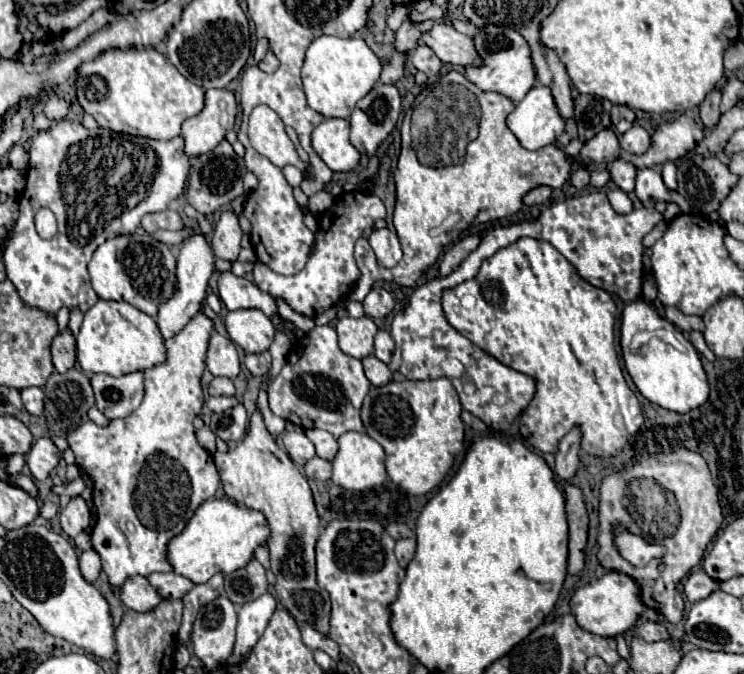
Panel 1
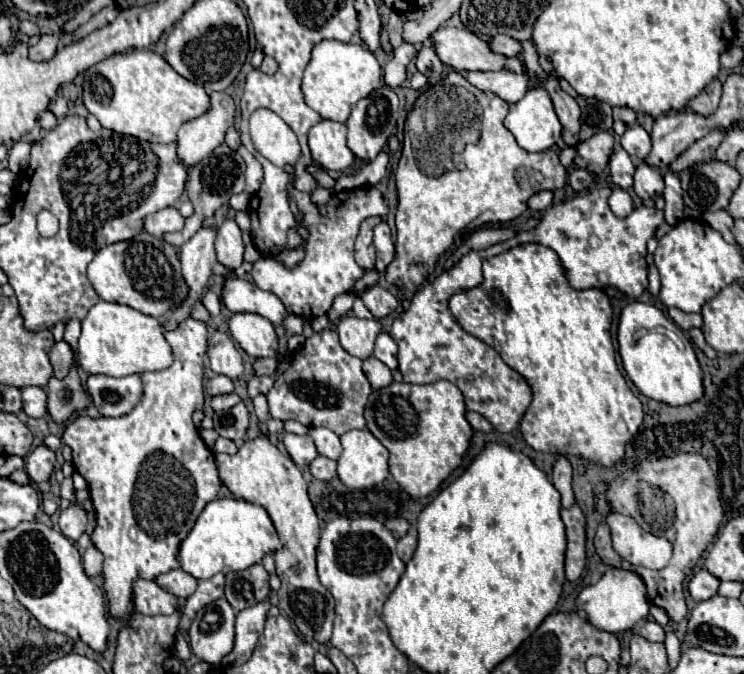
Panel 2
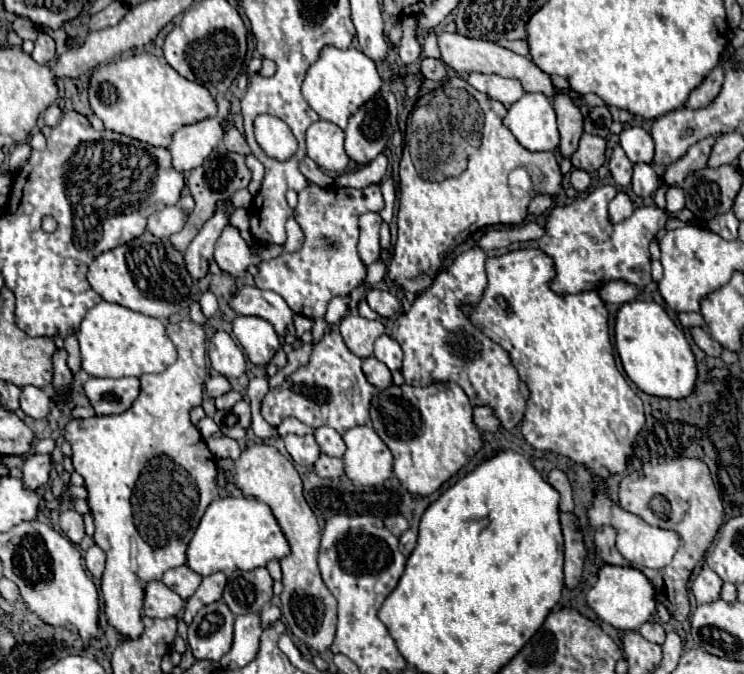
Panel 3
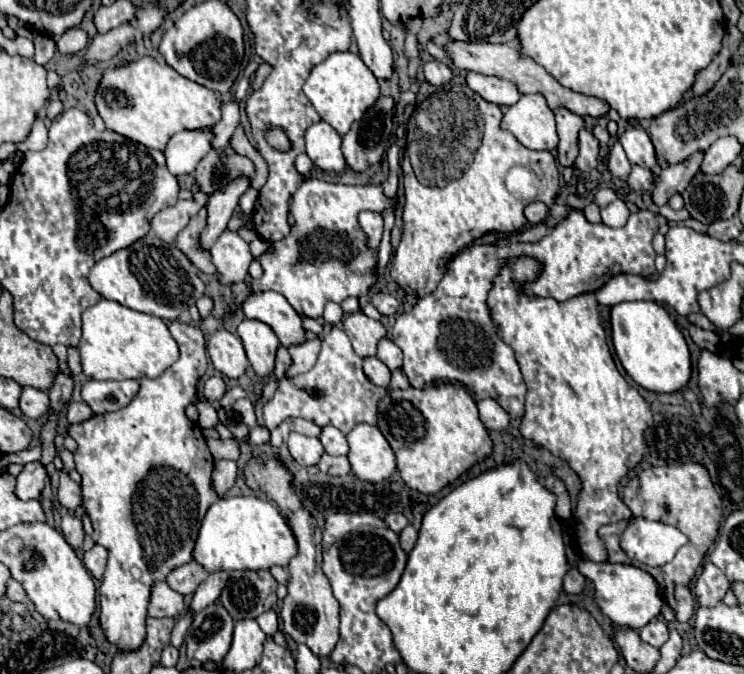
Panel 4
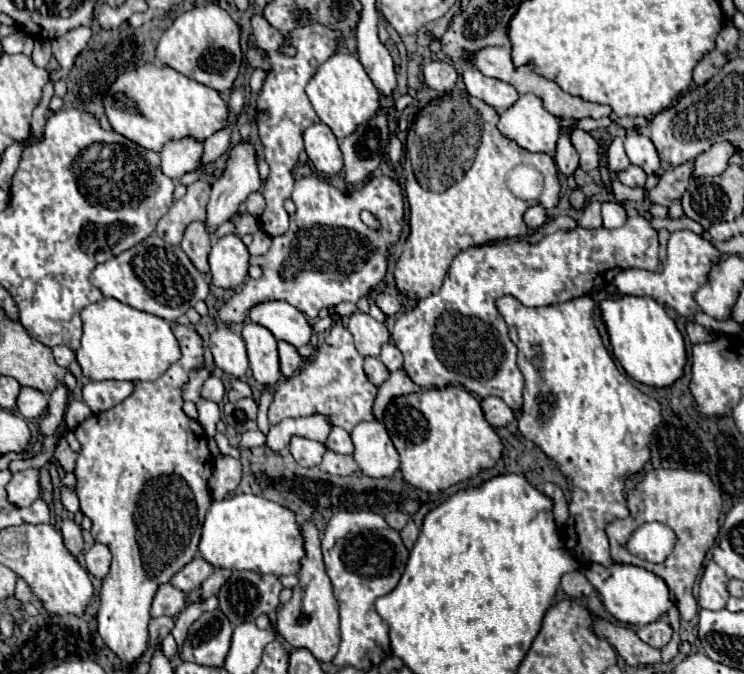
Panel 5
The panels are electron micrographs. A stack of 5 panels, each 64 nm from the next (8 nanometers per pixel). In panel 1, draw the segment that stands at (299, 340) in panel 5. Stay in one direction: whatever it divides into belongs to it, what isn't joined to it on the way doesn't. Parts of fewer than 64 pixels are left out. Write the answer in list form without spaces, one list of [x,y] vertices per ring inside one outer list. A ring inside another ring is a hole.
[[[222,272],[218,280],[218,292],[220,300],[228,310],[244,310],[244,308],[256,308],[264,312],[268,318],[278,316],[276,300],[268,294],[256,288],[254,282],[234,276],[232,272]]]

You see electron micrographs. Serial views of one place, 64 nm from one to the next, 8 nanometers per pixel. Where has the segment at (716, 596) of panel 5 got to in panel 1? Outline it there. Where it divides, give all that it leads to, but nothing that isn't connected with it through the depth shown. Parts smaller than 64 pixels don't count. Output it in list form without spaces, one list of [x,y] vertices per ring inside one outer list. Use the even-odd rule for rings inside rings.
[[[704,570],[690,574],[690,578],[684,584],[684,592],[690,602],[704,600],[704,596],[710,596],[718,588],[718,582],[712,580]]]

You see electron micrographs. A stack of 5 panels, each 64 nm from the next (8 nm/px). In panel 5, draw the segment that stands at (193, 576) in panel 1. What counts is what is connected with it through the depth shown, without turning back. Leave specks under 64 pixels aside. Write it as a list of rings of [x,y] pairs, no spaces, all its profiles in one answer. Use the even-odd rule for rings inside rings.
[[[239,484],[224,500],[212,502],[202,526],[200,556],[220,568],[288,576],[300,572],[300,560],[306,552],[296,514],[278,502],[242,492]]]

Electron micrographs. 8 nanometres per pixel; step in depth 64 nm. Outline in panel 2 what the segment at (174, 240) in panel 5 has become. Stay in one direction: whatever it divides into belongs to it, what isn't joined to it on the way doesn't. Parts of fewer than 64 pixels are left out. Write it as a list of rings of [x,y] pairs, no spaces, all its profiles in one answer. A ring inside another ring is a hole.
[[[164,208],[156,214],[150,214],[144,220],[144,230],[152,236],[164,236],[168,232],[178,232],[184,226],[184,216],[176,208]]]

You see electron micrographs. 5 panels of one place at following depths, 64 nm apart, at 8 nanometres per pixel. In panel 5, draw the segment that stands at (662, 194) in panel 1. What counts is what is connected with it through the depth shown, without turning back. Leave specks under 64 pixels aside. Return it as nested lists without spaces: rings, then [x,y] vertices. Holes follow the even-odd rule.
[[[628,166],[624,172],[618,172],[616,176],[624,186],[630,186],[630,188],[642,188],[646,182],[644,170],[636,168],[636,166]]]

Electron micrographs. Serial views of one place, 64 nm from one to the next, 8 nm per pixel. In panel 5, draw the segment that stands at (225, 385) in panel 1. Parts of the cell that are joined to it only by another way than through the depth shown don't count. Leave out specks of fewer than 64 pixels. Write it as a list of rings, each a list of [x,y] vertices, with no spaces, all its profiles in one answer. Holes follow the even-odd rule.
[[[210,376],[210,378],[204,382],[200,396],[202,396],[204,400],[212,400],[212,402],[216,402],[216,404],[222,404],[222,400],[224,400],[224,384],[222,384],[222,380],[216,378],[216,376]]]

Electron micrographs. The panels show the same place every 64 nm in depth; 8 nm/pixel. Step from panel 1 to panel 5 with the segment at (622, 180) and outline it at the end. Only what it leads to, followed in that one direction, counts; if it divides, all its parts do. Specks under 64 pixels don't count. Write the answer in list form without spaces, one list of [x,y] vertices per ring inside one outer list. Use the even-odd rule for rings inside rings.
[[[614,138],[608,146],[608,168],[610,172],[620,172],[624,168],[630,166],[630,160],[626,156],[626,150],[624,150],[624,140],[622,138]]]

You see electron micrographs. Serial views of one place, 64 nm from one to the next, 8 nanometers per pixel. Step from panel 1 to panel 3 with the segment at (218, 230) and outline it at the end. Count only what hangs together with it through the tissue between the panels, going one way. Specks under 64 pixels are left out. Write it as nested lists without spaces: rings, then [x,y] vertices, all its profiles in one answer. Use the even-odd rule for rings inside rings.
[[[226,226],[214,248],[214,260],[222,272],[232,278],[242,278],[250,264],[258,264],[262,258],[250,250],[234,226]]]

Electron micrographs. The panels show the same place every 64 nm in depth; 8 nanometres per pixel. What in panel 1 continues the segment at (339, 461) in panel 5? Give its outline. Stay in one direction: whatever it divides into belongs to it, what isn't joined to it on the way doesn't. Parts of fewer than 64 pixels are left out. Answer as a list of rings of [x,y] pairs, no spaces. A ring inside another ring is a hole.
[[[312,458],[306,462],[304,466],[304,472],[308,478],[314,478],[314,480],[330,480],[332,476],[332,462],[330,460],[322,460],[322,458]]]

